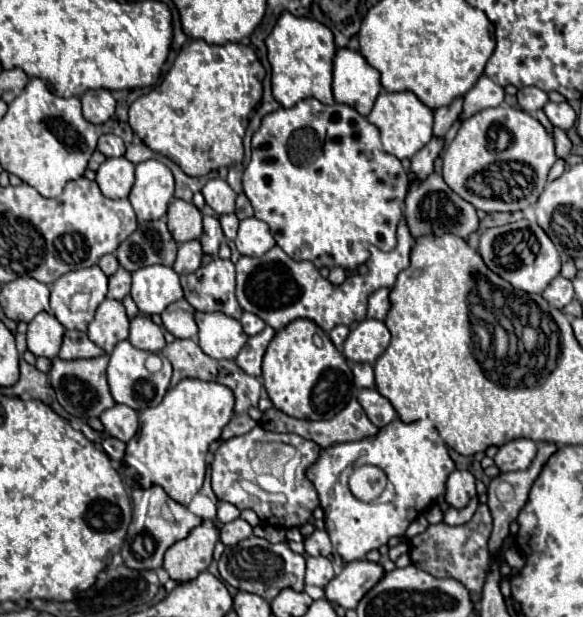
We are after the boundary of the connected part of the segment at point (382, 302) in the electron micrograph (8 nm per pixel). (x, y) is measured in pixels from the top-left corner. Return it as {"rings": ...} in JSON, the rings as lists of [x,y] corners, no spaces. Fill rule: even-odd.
{"rings":[[[379,288],[369,296],[369,310],[367,310],[367,318],[377,318],[377,320],[385,320],[391,302],[389,302],[389,288]]]}

